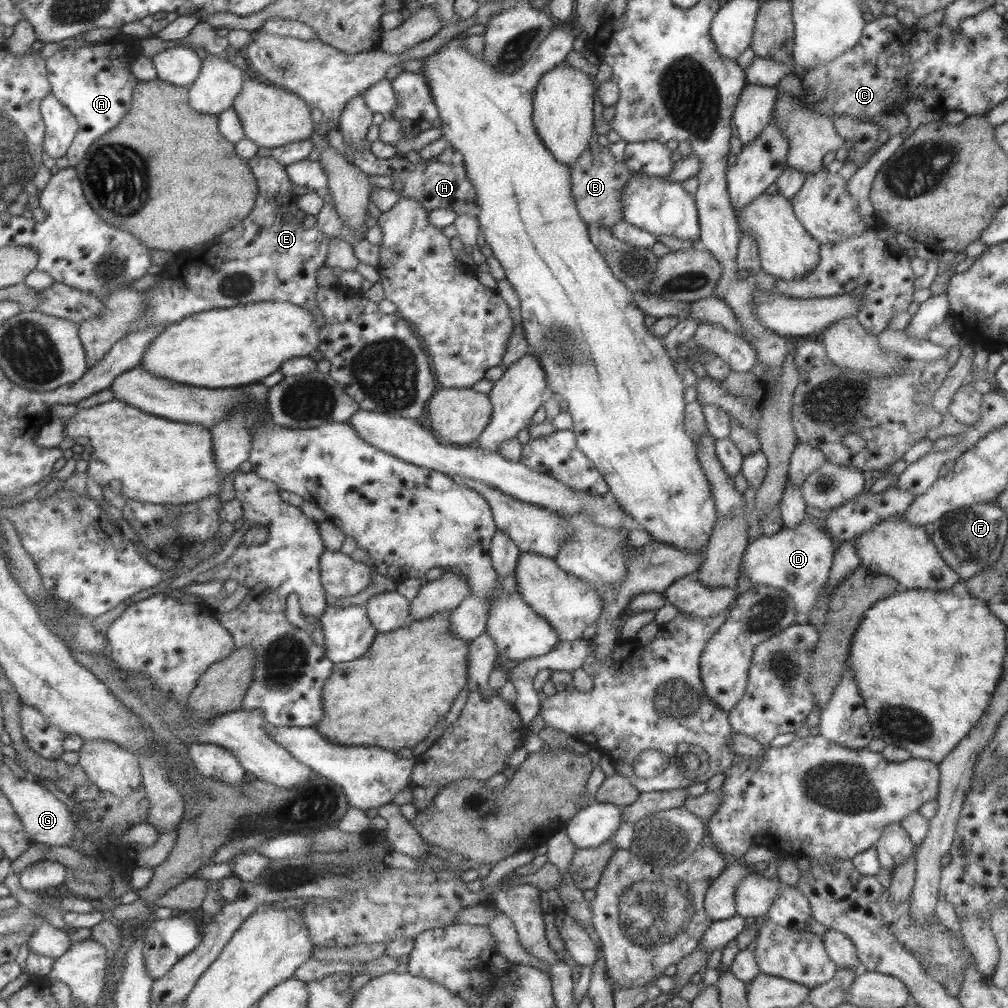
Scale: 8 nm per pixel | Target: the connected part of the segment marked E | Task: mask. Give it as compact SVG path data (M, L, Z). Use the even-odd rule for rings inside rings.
M255 155L246 163L258 188L249 212L215 238L200 242L190 248L191 252L177 254L177 260L167 262L164 271L156 274L157 282L144 292L144 316L130 322L127 333L164 322L179 322L201 311L265 301L300 306L312 314L319 329L325 324L325 317L316 301L316 274L324 266L330 237L323 234L314 220L296 205L284 164L271 155ZM201 266L207 266L213 272L181 271Z

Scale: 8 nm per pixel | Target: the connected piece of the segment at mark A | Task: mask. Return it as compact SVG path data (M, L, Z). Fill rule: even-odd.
M113 36L105 42L86 44L82 48L65 47L45 60L52 95L72 111L78 122L76 136L64 154L69 167L74 167L84 157L92 142L117 126L128 111L131 89L139 81L130 71L131 62L140 54L136 47L130 42L121 42L121 36Z

